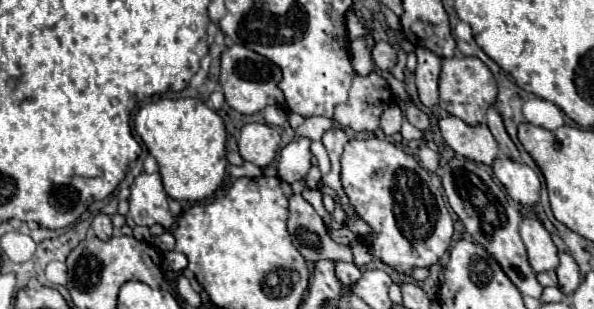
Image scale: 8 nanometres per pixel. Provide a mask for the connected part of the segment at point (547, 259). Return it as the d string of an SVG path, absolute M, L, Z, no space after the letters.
M522 219L520 237L528 251L528 261L536 273L552 271L560 265L558 249L538 219Z

